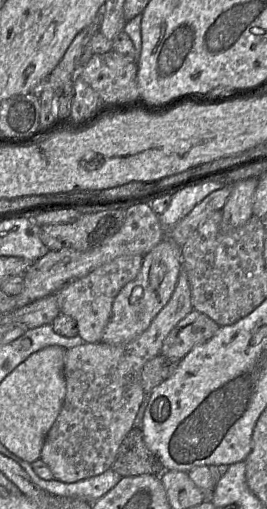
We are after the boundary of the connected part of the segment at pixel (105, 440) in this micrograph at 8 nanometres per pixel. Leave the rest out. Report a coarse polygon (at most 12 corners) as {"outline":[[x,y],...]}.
{"outline":[[182,264],[148,329],[66,349],[66,396],[40,454],[74,483],[111,468],[144,365],[193,310]]}

